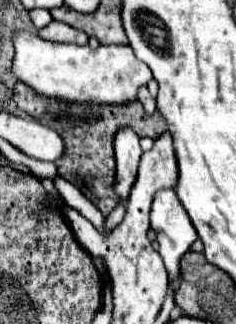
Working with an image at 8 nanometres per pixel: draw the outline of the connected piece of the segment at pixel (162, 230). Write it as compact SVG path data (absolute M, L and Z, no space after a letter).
M173 189L159 191L155 195L151 207L151 229L157 233L159 255L163 257L165 269L177 287L181 279L179 261L197 239L197 231Z

